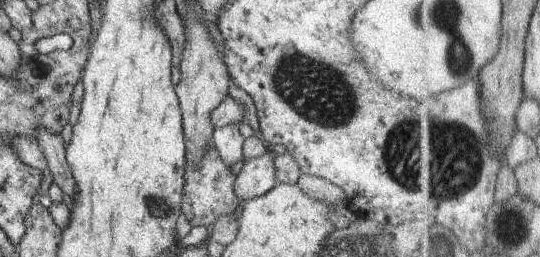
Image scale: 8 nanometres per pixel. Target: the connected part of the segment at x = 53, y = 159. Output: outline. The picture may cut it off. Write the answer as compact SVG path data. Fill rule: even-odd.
M40 128L37 131L37 142L45 155L47 167L50 169L53 181L60 189L73 198L75 181L66 159L66 143L61 134Z

